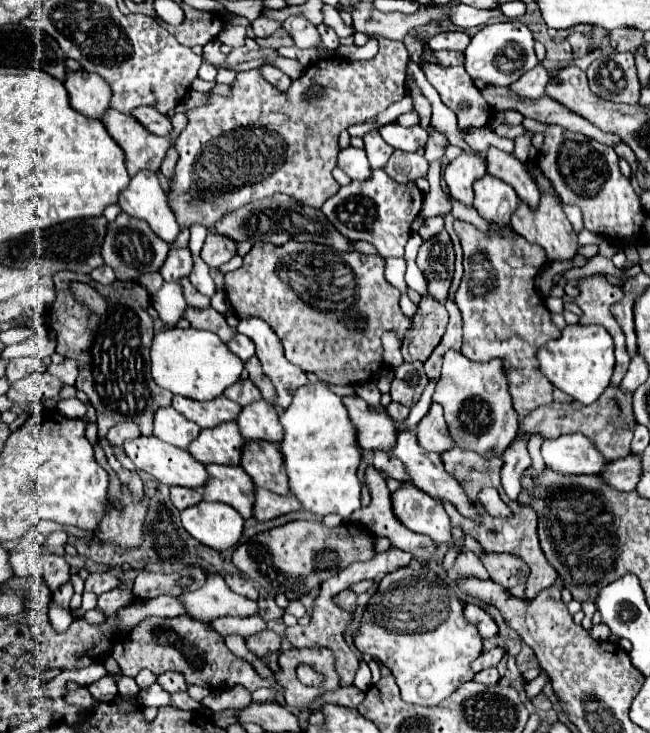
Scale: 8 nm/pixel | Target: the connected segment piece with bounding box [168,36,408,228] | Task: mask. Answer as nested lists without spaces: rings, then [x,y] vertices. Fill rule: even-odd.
[[[370,36],[370,38],[376,38],[378,44],[380,44],[380,50],[378,54],[372,58],[372,60],[360,60],[360,62],[342,62],[342,60],[318,60],[316,64],[308,66],[304,70],[304,74],[292,82],[290,90],[286,94],[282,94],[280,90],[276,90],[268,80],[262,78],[262,74],[258,70],[250,70],[250,72],[240,72],[236,74],[236,80],[232,84],[232,94],[226,98],[226,96],[220,96],[220,94],[214,94],[206,106],[200,106],[200,108],[192,108],[186,112],[186,118],[188,118],[188,126],[180,132],[178,136],[178,142],[176,142],[176,150],[180,154],[180,160],[178,160],[178,166],[176,166],[176,176],[174,176],[174,182],[170,182],[170,196],[168,196],[168,202],[170,206],[174,208],[176,212],[176,218],[178,218],[178,224],[180,226],[192,226],[194,222],[210,228],[210,222],[214,222],[214,218],[220,218],[222,214],[226,214],[226,210],[234,210],[234,208],[240,208],[252,200],[260,200],[260,198],[268,198],[276,192],[284,192],[288,196],[292,196],[296,202],[302,202],[302,204],[308,204],[312,208],[320,208],[324,204],[326,198],[330,198],[338,188],[340,184],[334,180],[332,176],[332,170],[336,168],[336,156],[338,156],[338,134],[342,130],[346,130],[348,126],[354,126],[354,124],[362,124],[366,122],[368,118],[374,118],[378,112],[386,110],[390,104],[402,100],[406,96],[406,64],[408,64],[408,52],[404,48],[402,42],[396,42],[396,40],[388,40],[384,36]]]

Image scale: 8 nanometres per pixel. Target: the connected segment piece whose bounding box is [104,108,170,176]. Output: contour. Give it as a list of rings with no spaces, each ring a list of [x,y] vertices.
[[[110,108],[104,114],[104,126],[108,134],[126,154],[126,170],[134,176],[140,170],[158,172],[168,152],[168,138],[154,136],[144,126],[138,126],[134,118]]]

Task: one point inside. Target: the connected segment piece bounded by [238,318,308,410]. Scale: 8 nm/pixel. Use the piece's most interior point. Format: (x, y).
(286, 377)

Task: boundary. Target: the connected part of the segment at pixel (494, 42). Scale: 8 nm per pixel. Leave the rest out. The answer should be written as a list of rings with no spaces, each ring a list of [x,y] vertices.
[[[520,20],[510,22],[496,22],[484,26],[464,50],[466,56],[466,72],[470,78],[480,78],[492,86],[510,86],[516,82],[524,72],[532,70],[538,60],[534,54],[534,38],[532,32]]]

